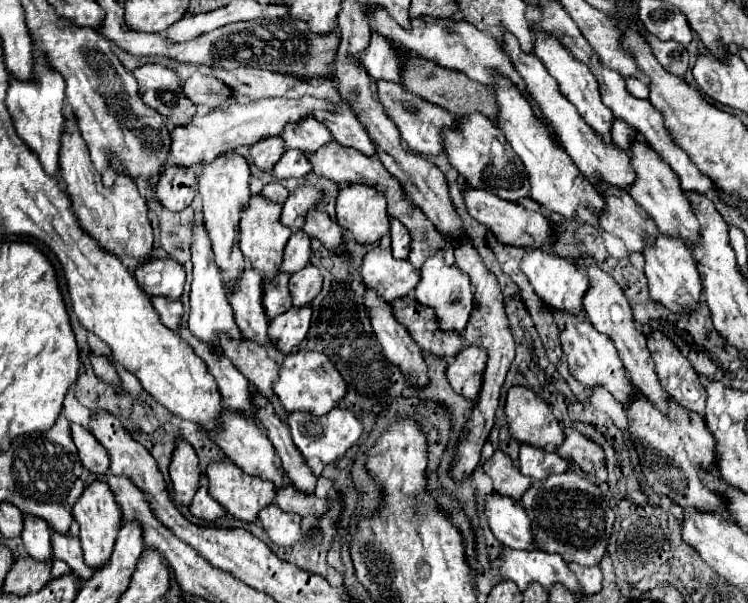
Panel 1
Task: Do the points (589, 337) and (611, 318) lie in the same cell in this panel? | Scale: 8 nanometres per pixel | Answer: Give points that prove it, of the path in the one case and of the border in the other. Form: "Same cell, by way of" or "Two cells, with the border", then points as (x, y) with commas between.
Two cells, with the border (585, 316), (592, 323), (594, 329), (607, 335), (607, 338), (610, 338), (610, 341), (614, 343), (618, 357), (622, 360), (635, 388)

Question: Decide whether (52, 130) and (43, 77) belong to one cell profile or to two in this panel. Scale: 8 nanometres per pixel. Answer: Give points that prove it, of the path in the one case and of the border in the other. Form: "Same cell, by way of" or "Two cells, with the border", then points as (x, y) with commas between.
Same cell, by way of (55, 123)

